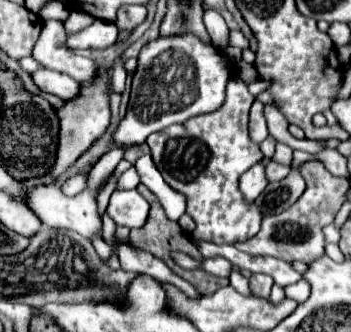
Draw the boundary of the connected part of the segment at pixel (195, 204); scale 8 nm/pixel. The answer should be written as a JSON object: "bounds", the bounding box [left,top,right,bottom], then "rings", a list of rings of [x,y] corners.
{"bounds":[146,76,262,244],"rings":[[[234,76],[228,80],[226,100],[216,112],[192,116],[184,124],[174,124],[166,128],[166,132],[154,132],[146,140],[164,180],[188,196],[186,212],[196,222],[192,232],[196,242],[236,244],[246,242],[260,230],[262,212],[258,212],[254,204],[248,204],[238,190],[238,178],[262,160],[258,144],[248,136],[248,110],[252,102],[254,96],[246,84]]]}

